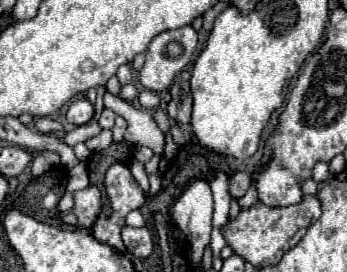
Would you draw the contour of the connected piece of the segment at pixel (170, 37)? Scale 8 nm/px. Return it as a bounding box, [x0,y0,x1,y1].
[139,25,197,91]

